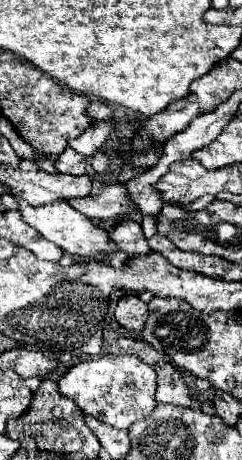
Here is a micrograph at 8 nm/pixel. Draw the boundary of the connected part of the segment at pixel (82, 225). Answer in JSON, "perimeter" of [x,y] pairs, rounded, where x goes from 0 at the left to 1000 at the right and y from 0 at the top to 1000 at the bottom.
{"perimeter":[[[66,428],[66,437],[83,446],[74,459],[91,463],[91,476],[124,493],[140,493],[157,507],[174,507],[174,515],[190,515],[198,524],[215,524],[223,533],[240,533],[264,550],[380,559],[380,554],[421,550],[421,546],[479,546],[479,533],[438,511],[438,502],[388,493],[355,467],[306,459],[289,446],[264,446],[248,437],[248,441],[215,441],[215,446],[165,446],[157,454],[140,454],[132,446],[107,446],[107,437],[91,437],[83,428]]]}

